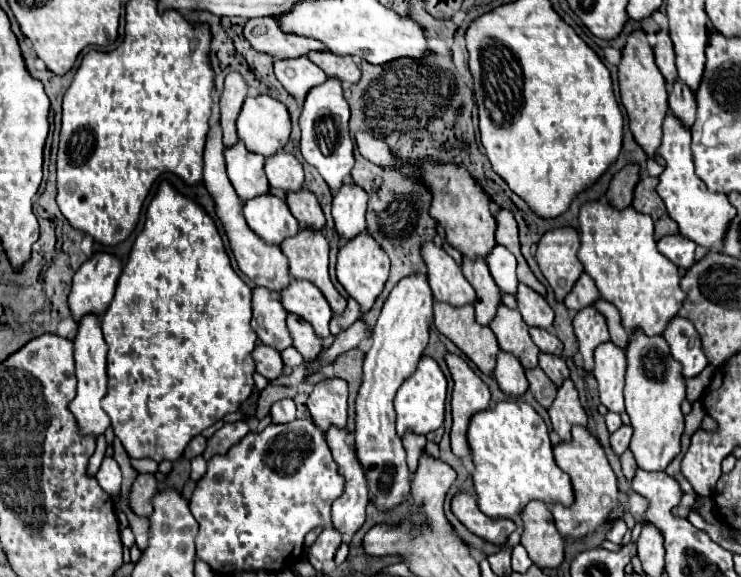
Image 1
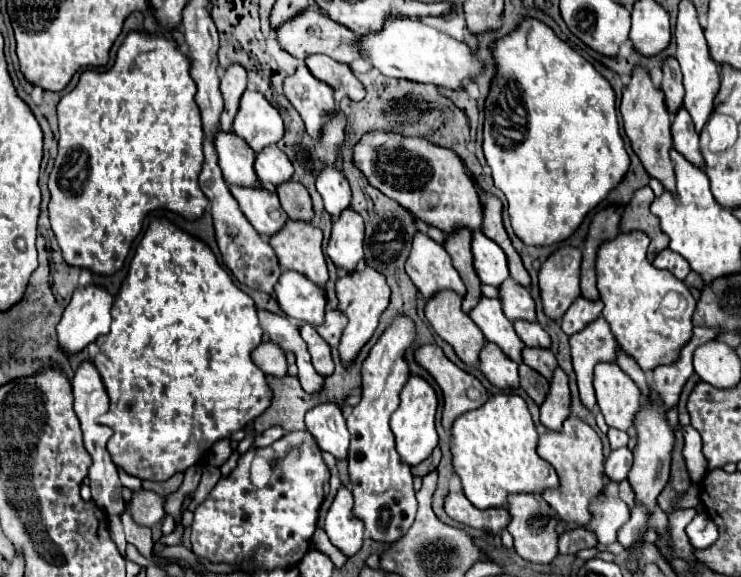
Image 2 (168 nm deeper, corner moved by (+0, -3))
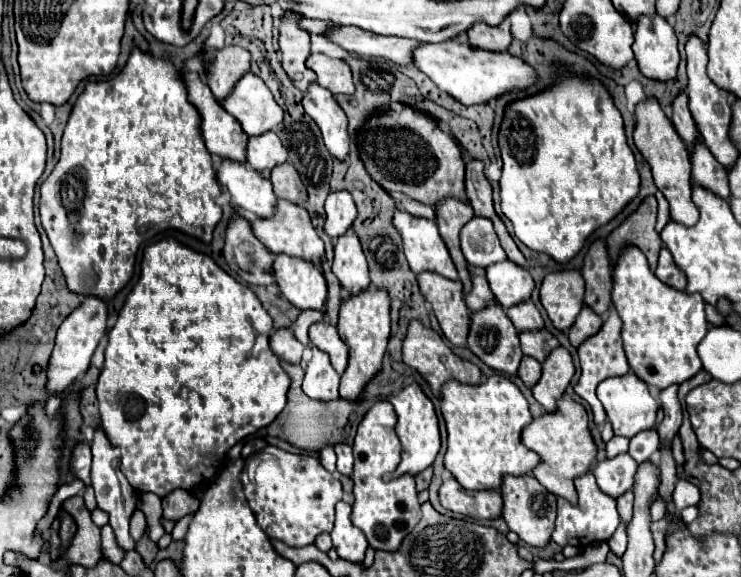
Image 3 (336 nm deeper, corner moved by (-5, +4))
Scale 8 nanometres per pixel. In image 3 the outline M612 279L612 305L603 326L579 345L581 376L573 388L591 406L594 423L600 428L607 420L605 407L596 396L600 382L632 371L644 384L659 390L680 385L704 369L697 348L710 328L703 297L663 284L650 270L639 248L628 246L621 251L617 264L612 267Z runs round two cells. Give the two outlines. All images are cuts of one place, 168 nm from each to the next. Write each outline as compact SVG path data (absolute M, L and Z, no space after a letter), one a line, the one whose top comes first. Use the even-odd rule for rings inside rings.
M635 246L621 251L617 264L612 267L612 279L611 306L621 317L621 334L630 371L644 384L659 390L680 385L699 374L704 368L697 348L710 328L703 297L663 284L650 270L643 251Z
M611 306L599 332L596 332L595 335L591 335L591 337L582 342L578 348L578 356L581 362L581 376L573 390L591 406L594 423L600 428L604 422L606 422L607 416L603 403L599 401L598 396L596 396L597 385L611 377L625 376L625 374L628 374L630 371L630 366L625 355L621 329L621 317L617 315L617 311Z

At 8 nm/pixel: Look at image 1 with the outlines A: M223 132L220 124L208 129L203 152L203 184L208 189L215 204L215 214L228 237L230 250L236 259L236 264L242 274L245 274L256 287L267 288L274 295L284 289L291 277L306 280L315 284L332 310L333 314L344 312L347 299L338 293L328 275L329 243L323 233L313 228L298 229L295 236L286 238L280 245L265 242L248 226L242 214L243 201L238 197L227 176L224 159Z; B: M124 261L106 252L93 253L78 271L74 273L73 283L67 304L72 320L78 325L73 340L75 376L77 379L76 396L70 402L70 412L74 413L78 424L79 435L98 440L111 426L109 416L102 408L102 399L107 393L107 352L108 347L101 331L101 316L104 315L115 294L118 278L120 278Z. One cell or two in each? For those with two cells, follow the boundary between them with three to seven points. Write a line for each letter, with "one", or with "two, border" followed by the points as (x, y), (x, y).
A: two, border (280, 245), (279, 249), (288, 262), (288, 272), (291, 276)
B: two, border (100, 319), (94, 314), (87, 314), (80, 320), (78, 325)

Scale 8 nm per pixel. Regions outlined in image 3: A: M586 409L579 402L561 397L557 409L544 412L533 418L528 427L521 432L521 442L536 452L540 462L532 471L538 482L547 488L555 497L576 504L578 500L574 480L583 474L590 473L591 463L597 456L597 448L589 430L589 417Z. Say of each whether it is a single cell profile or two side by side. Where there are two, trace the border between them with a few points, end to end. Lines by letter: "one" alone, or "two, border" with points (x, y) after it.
A: one

